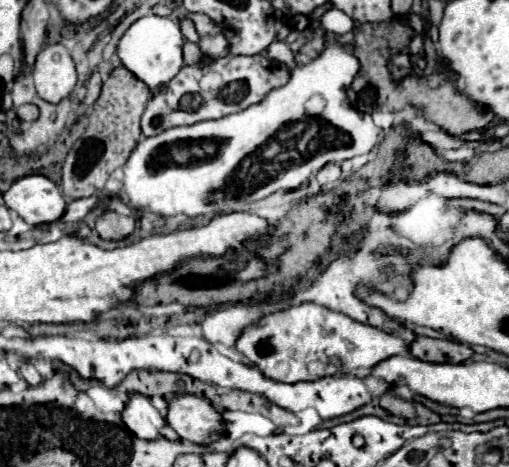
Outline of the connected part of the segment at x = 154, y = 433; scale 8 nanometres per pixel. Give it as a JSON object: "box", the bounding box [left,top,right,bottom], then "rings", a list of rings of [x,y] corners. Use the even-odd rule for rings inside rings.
{"box":[122,394,166,440],"rings":[[[142,394],[130,396],[130,402],[122,412],[122,420],[142,440],[160,438],[160,430],[166,426],[166,418],[152,406],[150,398]]]}

